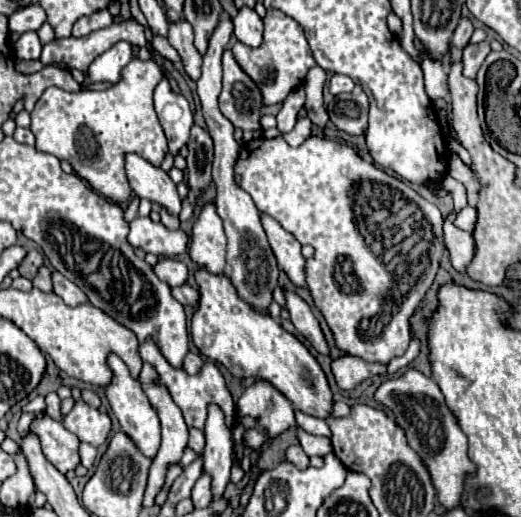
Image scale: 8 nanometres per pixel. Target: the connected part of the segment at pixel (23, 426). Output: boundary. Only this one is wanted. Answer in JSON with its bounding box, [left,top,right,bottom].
[18,413,41,437]

